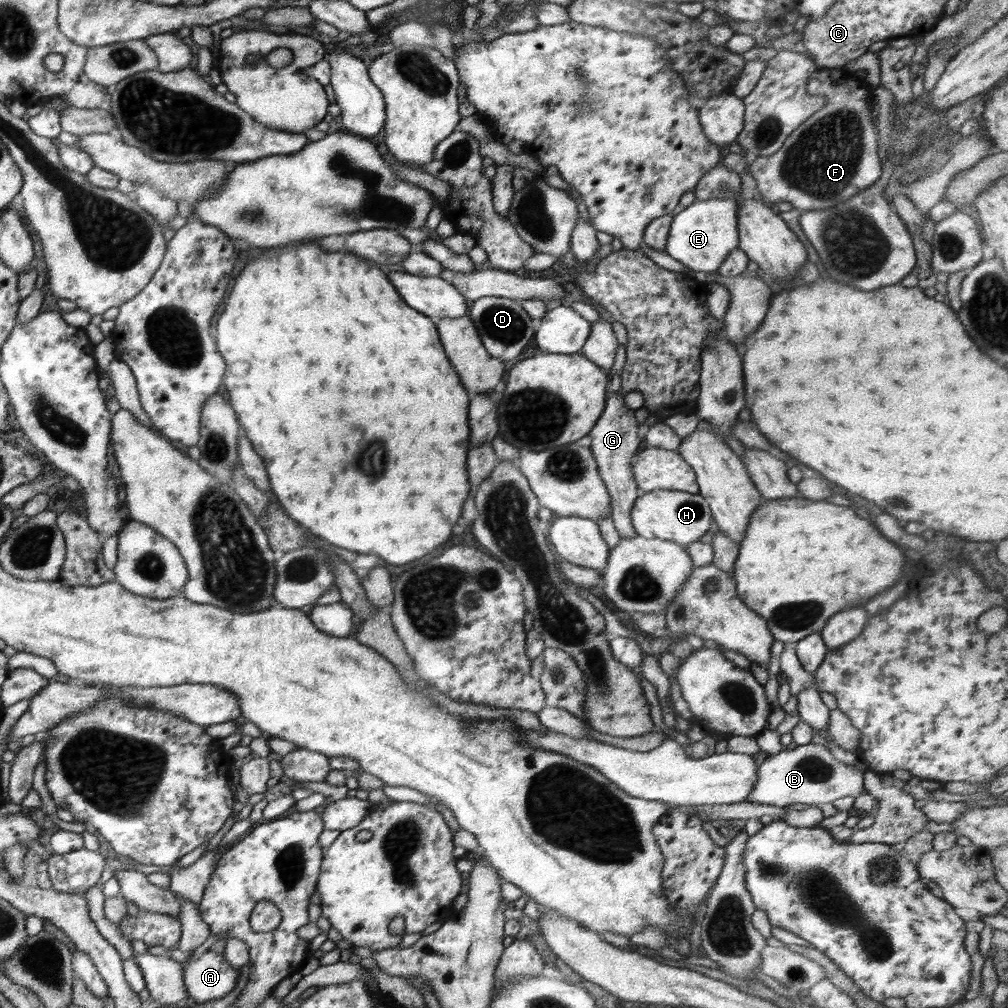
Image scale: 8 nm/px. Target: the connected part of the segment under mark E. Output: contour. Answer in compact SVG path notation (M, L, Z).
M695 200L673 217L664 251L683 262L688 270L715 272L734 249L739 248L738 208L735 200Z

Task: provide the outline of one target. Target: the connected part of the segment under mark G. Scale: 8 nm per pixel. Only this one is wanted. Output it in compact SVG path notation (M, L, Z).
M612 392L606 399L606 406L596 425L588 434L592 445L589 450L597 460L600 478L607 487L611 497L611 516L620 538L636 538L637 534L632 526L630 512L638 499L638 490L632 473L632 461L638 454L640 438L638 436L638 423L634 418L635 410L624 406L624 392Z

